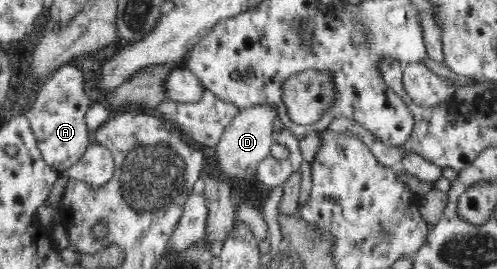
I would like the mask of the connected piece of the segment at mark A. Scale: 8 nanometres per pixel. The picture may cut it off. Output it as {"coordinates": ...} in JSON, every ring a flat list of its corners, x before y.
{"coordinates":[[71,63,56,70,39,87,39,93,27,115,37,139,38,149,46,164,52,169,58,172,67,171,88,150,91,141,85,116,91,107,92,100,86,95,86,80,81,70]]}

